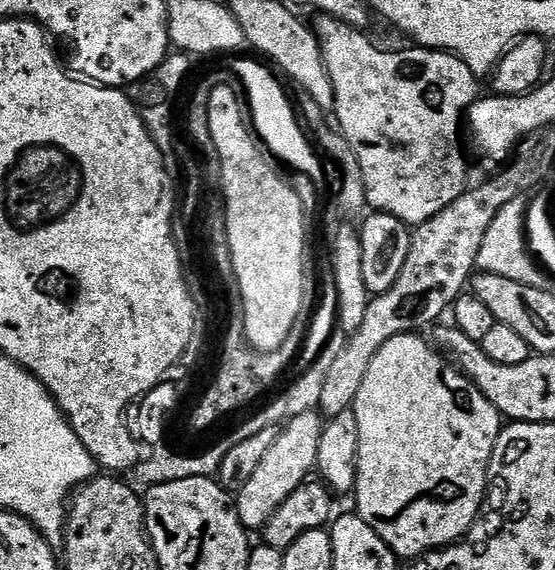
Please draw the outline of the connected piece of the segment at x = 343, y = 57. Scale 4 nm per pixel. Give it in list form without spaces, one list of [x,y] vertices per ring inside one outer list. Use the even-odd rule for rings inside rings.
[[[318,16],[315,22],[312,22],[312,29],[318,36],[318,42],[322,45],[322,55],[324,56],[324,64],[328,68],[328,76],[332,80],[332,88],[334,89],[334,109],[333,117],[338,117],[336,123],[337,129],[350,141],[350,145],[354,148],[354,154],[359,158],[360,169],[363,172],[364,188],[366,189],[366,205],[371,211],[391,214],[398,217],[400,221],[406,223],[410,228],[422,226],[426,221],[432,220],[434,216],[452,204],[454,200],[460,197],[468,190],[466,184],[466,158],[462,155],[462,146],[458,143],[458,125],[463,125],[464,115],[469,111],[470,107],[478,101],[480,91],[478,91],[479,75],[472,72],[472,68],[468,68],[468,64],[464,64],[464,60],[460,60],[454,54],[447,54],[445,50],[427,50],[425,48],[413,48],[414,50],[406,50],[402,54],[402,58],[397,58],[394,54],[389,54],[386,50],[381,50],[378,46],[373,46],[368,39],[365,38],[363,31],[359,27],[352,26],[348,22],[341,22],[333,16]]]

